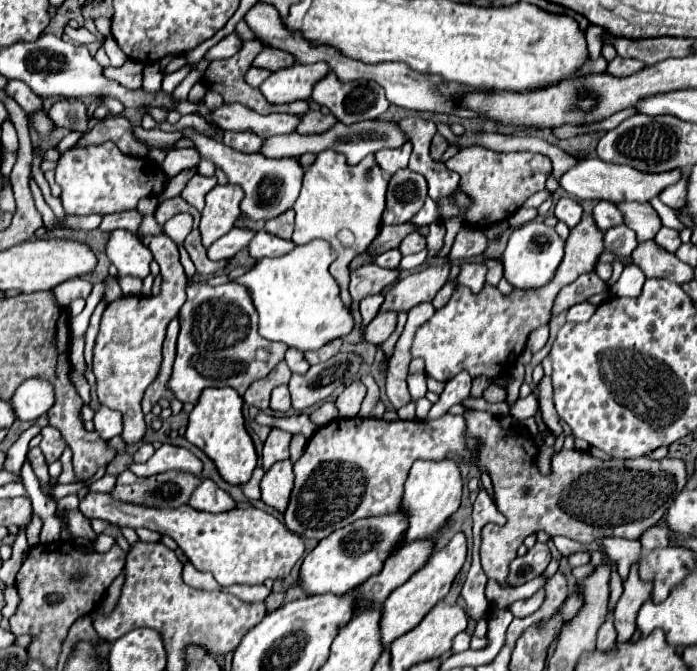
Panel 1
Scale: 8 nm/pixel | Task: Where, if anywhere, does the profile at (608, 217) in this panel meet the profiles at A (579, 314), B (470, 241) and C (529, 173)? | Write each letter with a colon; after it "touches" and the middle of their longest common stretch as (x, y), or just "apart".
A: apart
B: apart
C: apart

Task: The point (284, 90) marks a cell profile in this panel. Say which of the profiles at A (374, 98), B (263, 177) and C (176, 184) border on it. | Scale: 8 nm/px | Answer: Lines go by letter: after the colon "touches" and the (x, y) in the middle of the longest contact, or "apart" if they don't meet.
A: touches (317, 82)
B: apart
C: apart

